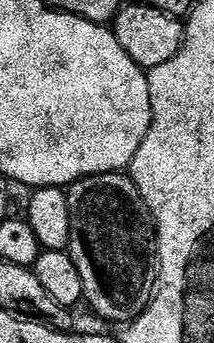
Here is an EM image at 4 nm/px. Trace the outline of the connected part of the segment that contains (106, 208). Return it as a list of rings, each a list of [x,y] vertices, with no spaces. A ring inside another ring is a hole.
[[[128,174],[92,175],[77,179],[67,188],[67,205],[71,213],[71,237],[68,252],[83,277],[84,302],[101,319],[128,325],[149,307],[157,281],[157,225],[149,206]]]

